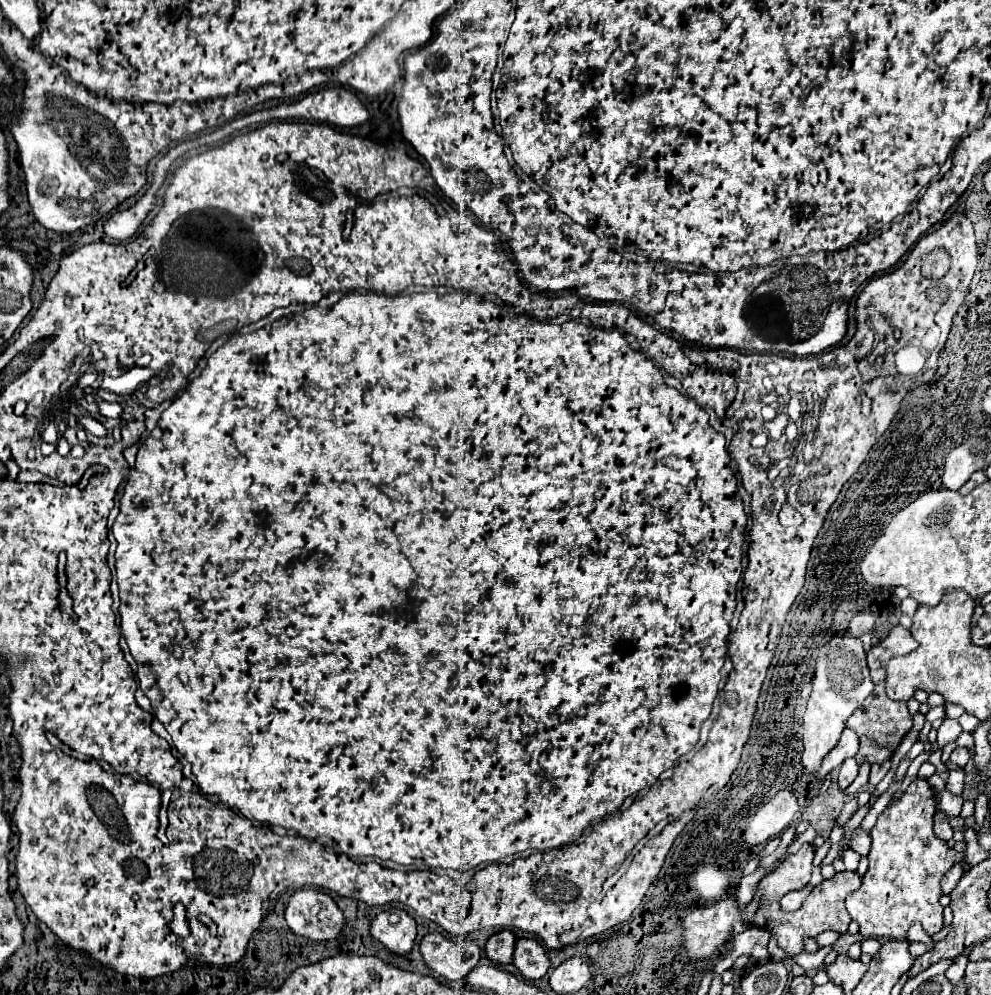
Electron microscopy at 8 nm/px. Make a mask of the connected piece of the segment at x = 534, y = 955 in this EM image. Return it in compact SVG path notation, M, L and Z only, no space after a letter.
M518 939L516 949L514 949L514 965L526 979L542 979L548 969L550 961L542 945L534 939Z

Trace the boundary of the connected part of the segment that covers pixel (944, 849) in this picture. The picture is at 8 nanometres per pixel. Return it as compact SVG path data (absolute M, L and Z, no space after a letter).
M916 779L908 791L888 805L872 829L870 867L862 877L862 887L846 897L846 909L860 923L862 937L906 939L908 927L918 921L928 935L942 929L942 907L938 903L940 879L954 863L964 863L964 853L950 849L932 831L936 795L926 781Z

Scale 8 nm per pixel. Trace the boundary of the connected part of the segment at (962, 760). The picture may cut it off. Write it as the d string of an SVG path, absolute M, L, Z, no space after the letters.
M956 747L954 753L950 755L950 761L958 767L964 767L968 763L968 759L970 759L970 751L966 747Z

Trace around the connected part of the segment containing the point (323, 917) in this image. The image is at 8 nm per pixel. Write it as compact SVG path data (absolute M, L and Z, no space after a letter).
M300 889L288 901L286 923L294 935L306 937L312 943L322 943L336 939L346 921L328 893Z

